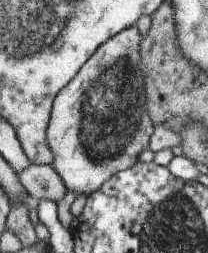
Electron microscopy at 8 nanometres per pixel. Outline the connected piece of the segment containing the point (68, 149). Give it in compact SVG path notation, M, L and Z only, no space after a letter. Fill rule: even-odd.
M135 24L106 41L54 101L48 127L48 142L54 153L52 164L68 189L77 195L82 193L88 197L113 175L133 167L139 162L139 153L149 149L151 139L155 139L155 120L147 105L147 76L140 66L142 38Z

